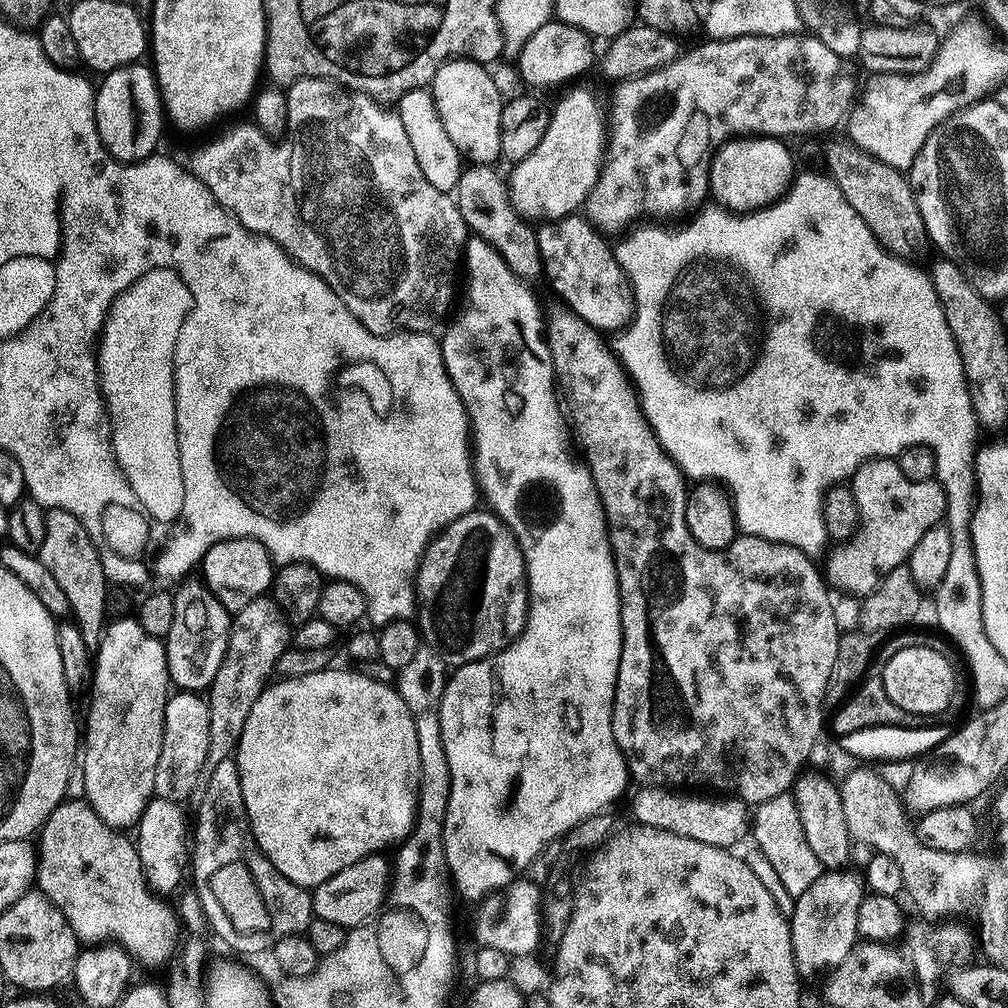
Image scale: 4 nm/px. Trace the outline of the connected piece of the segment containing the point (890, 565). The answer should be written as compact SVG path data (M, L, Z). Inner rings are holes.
M892 458L865 460L850 484L856 493L860 526L851 540L833 547L836 549L828 560L826 580L833 589L841 588L863 598L880 585L890 570L907 565L908 555L918 546L918 538L945 519L946 497L935 479L910 482Z

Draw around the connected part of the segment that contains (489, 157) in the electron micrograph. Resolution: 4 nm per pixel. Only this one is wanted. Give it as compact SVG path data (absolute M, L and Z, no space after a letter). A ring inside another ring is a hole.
M449 58L436 71L430 85L442 126L446 126L446 134L450 134L450 142L454 142L461 157L472 164L495 165L501 159L500 115L504 100L495 78L488 71L476 60Z

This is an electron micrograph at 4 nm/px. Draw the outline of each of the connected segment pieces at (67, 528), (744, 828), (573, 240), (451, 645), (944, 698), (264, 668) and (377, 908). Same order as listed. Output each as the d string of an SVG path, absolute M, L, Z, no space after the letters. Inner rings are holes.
M49 508L45 511L44 517L46 538L42 538L39 560L50 570L59 588L66 594L71 619L82 634L82 638L90 646L99 645L100 637L104 635L106 627L104 611L108 608L108 588L110 589L104 563L100 561L100 555L90 534L86 534L82 522L78 522L74 514L61 508Z
M644 786L632 800L633 821L645 824L658 830L666 830L674 834L682 834L686 838L694 838L698 842L706 842L710 846L731 849L732 844L739 842L750 832L750 808L743 800L735 798L716 798L707 800L707 795L679 796L676 790L663 786Z
M580 214L541 223L536 232L542 272L548 275L553 290L568 303L565 305L581 316L591 328L609 334L608 332L627 329L632 323L634 297L629 273L620 269L611 246L603 238L605 239Z
M473 510L467 512L464 516L459 516L454 523L449 524L447 528L443 529L429 543L428 547L424 549L424 554L414 581L416 585L418 616L420 612L418 627L423 643L427 647L433 648L442 657L445 665L448 666L459 666L469 664L475 660L485 660L487 656L492 656L494 653L500 652L507 644L512 643L520 635L520 631L524 629L525 624L528 622L528 574L524 571L524 554L520 549L520 544L514 538L512 531L500 521L499 516L488 510L483 510L484 512L480 511Z
M920 644L898 649L885 662L882 675L890 702L898 702L902 710L910 710L910 714L939 717L940 712L947 710L956 692L956 672L951 662L938 649L923 648Z
M267 595L259 596L250 606L242 606L242 610L231 617L228 645L222 658L222 666L218 666L218 674L214 674L212 683L206 689L210 710L210 750L206 750L206 762L202 762L198 782L194 782L191 795L193 801L201 800L206 790L206 782L210 782L210 774L214 774L214 769L221 762L230 759L236 747L240 745L246 718L250 718L254 702L258 702L258 698L269 683L286 642L293 639L293 629L288 627L290 621L287 615L276 605L275 599Z
M387 855L367 856L354 866L346 866L346 870L338 870L334 878L322 882L311 889L312 910L317 920L334 922L346 930L366 924L383 909L390 887L390 860Z

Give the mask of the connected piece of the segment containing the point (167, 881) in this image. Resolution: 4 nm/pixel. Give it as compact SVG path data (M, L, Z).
M153 798L144 807L135 829L134 843L140 855L140 865L144 867L144 878L156 894L174 891L180 879L186 876L186 861L190 856L190 824L184 821L184 812L180 808L183 807L177 801Z

